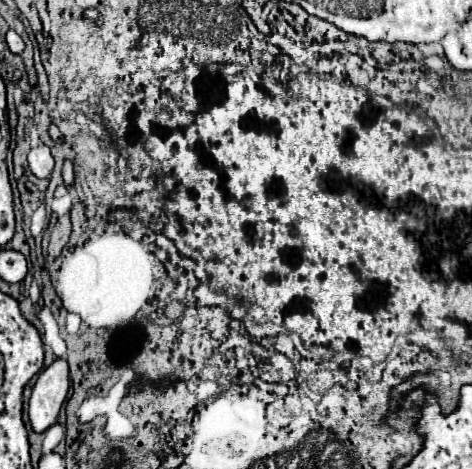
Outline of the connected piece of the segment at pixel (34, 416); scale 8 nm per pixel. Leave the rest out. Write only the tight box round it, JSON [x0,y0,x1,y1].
[28,360,70,432]

